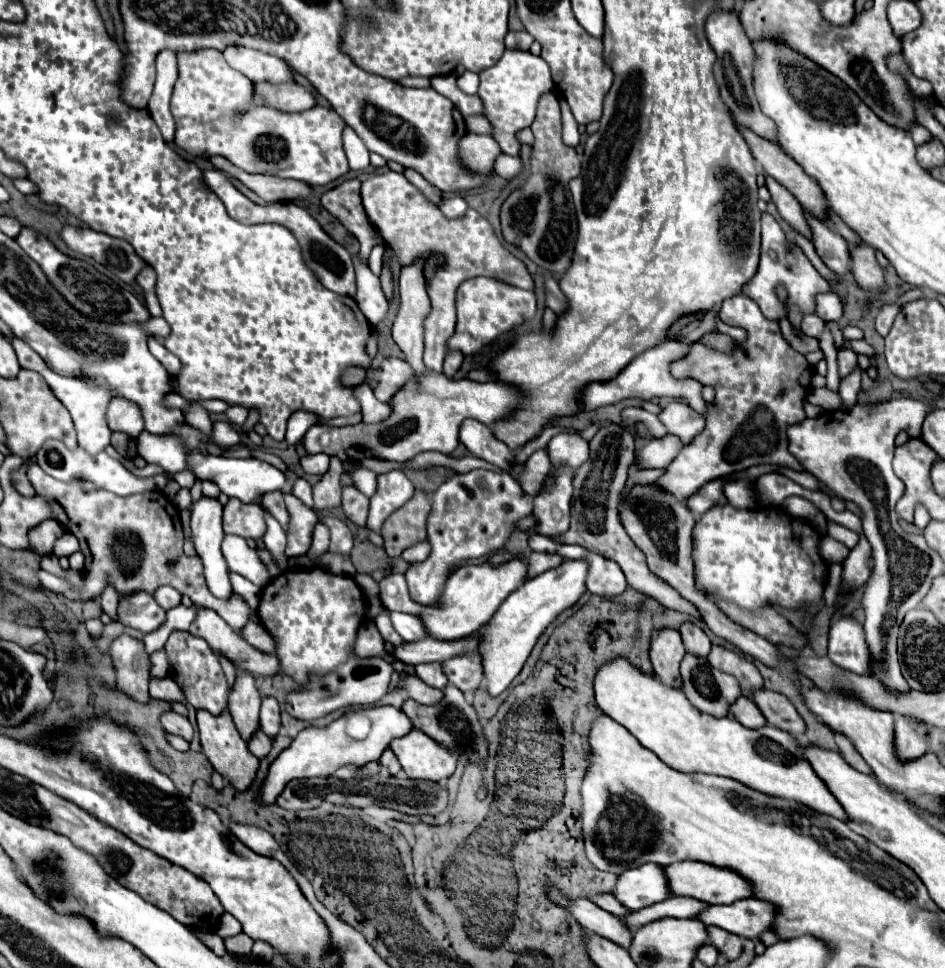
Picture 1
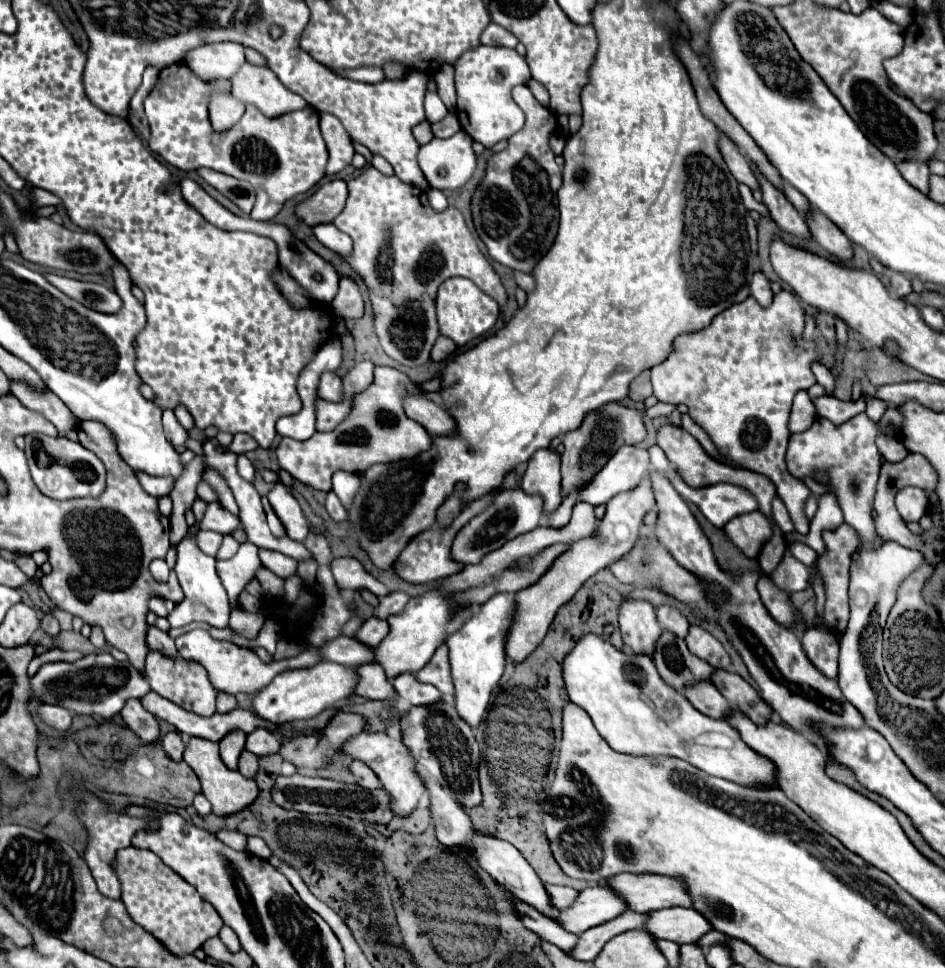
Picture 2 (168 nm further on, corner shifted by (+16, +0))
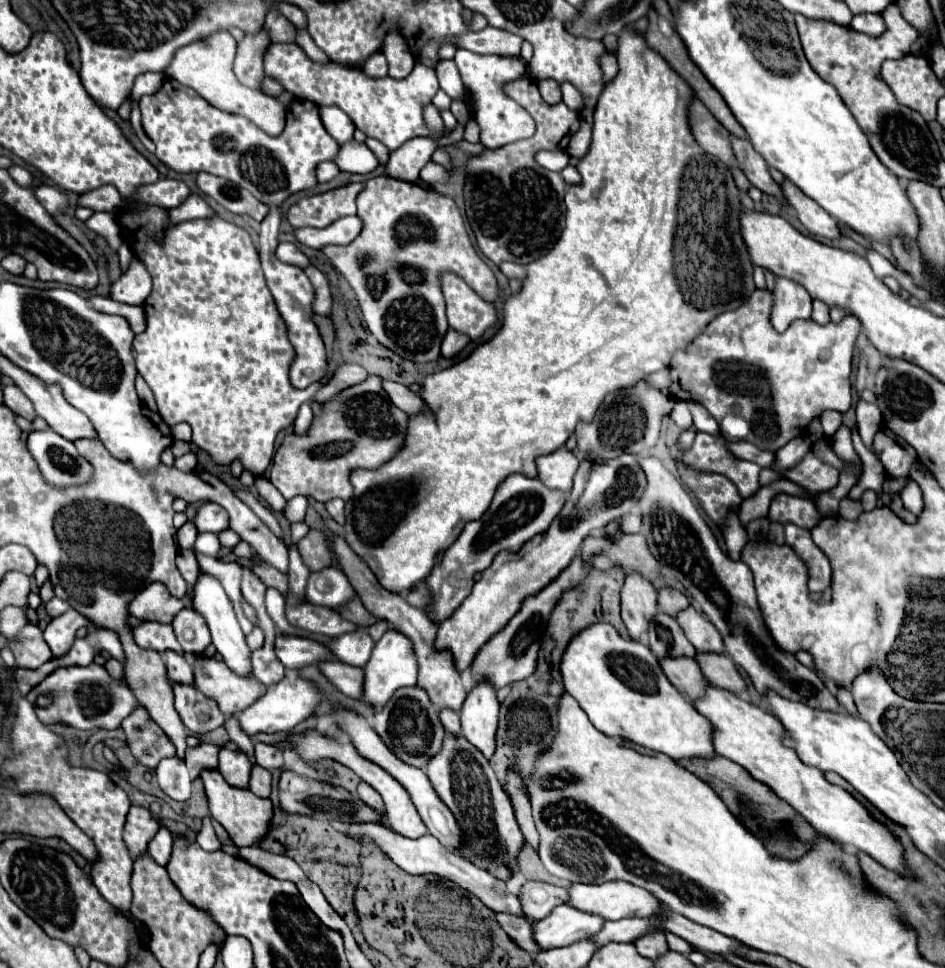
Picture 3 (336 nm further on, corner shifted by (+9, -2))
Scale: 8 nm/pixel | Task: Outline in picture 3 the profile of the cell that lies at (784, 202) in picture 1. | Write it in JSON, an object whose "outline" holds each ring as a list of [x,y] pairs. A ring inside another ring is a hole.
{"outline":[[[693,96],[691,100],[687,108],[687,116],[689,116],[689,128],[695,142],[699,142],[699,146],[707,154],[717,156],[727,166],[735,166],[729,132],[715,120],[715,116],[707,110],[707,106],[703,106],[703,102],[697,96]]]}

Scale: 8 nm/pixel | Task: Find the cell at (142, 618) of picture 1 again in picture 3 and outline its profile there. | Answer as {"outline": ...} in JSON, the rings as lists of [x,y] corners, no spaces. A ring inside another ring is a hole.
{"outline":[[[167,650],[161,654],[163,656],[163,662],[167,666],[167,674],[169,674],[169,680],[175,684],[175,682],[181,682],[181,684],[193,684],[195,678],[193,678],[193,668],[191,664],[177,652],[173,650]]]}

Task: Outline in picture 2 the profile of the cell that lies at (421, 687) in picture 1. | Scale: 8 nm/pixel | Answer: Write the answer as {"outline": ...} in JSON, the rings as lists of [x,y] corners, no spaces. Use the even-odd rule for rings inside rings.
{"outline":[[[364,664],[360,668],[356,668],[356,672],[360,674],[360,682],[356,686],[356,694],[358,696],[368,696],[372,700],[388,700],[388,698],[396,698],[396,690],[392,688],[392,682],[388,680],[384,668],[380,668],[380,664]]]}

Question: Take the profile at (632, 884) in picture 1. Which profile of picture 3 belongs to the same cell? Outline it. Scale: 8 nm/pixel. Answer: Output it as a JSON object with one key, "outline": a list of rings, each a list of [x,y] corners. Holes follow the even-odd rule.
{"outline":[[[569,904],[557,906],[549,916],[533,922],[533,940],[541,950],[561,948],[579,940],[585,940],[601,930],[605,920],[593,914],[583,914]]]}

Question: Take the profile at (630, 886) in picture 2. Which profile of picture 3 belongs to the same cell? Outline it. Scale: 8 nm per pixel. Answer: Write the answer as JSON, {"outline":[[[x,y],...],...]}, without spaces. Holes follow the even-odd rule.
{"outline":[[[605,882],[605,884],[571,884],[567,904],[583,910],[587,914],[599,914],[603,920],[621,920],[621,918],[647,918],[659,912],[659,900],[647,890],[633,886],[629,882]]]}

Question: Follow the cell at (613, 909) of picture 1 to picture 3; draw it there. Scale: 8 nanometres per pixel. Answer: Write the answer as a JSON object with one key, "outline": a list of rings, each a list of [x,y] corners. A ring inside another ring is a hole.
{"outline":[[[525,882],[519,888],[517,896],[521,900],[521,906],[527,918],[539,920],[539,918],[545,918],[555,906],[565,902],[567,890],[545,882]]]}

